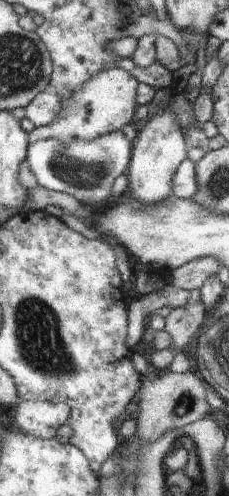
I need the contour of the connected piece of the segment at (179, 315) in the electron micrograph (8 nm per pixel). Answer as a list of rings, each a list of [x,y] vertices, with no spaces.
[[[202,301],[196,304],[188,302],[182,307],[170,310],[165,330],[172,336],[171,347],[184,349],[192,339],[199,336],[208,316],[209,312]]]

